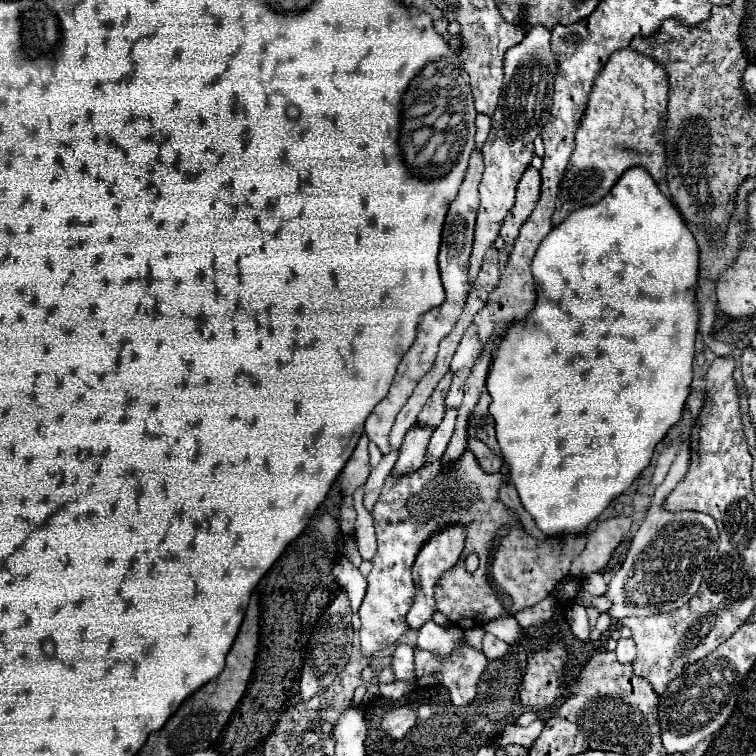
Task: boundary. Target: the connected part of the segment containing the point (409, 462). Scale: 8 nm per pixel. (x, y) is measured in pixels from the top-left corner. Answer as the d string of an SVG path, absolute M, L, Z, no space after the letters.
M414 424L408 430L408 434L406 434L406 438L402 442L400 458L398 458L398 462L396 462L392 472L408 474L408 472L414 472L420 466L424 466L424 462L426 462L426 448L428 448L432 432L434 432L432 426Z

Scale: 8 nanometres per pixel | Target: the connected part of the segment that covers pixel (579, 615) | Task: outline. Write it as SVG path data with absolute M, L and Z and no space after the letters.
M580 604L570 606L568 612L566 612L566 618L568 618L568 624L570 624L572 634L574 634L580 642L588 642L592 628L590 628L590 622L588 622L588 616L586 616L584 606L580 606Z

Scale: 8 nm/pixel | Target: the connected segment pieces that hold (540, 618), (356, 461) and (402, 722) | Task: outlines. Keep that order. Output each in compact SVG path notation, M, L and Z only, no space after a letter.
M548 596L546 600L530 606L530 608L524 608L520 612L514 614L516 622L522 626L522 628L530 628L530 626L540 626L542 622L546 622L550 616L552 616L552 606L554 606L554 598Z
M364 434L358 440L358 446L354 454L350 456L350 462L342 470L342 480L340 488L344 494L354 494L356 488L364 486L366 478L370 474L370 458L368 458L368 436Z
M400 706L400 708L394 708L390 710L384 720L382 720L382 730L392 736L394 740L398 738L404 738L406 732L416 724L416 712L408 706Z

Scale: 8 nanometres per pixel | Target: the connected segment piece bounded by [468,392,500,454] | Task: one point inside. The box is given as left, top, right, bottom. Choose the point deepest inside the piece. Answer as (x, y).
(480, 424)

